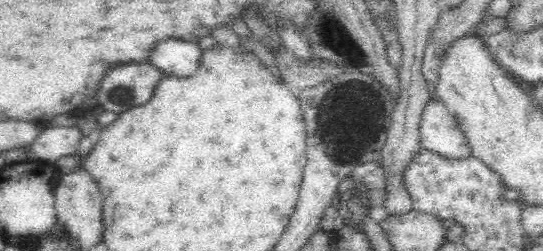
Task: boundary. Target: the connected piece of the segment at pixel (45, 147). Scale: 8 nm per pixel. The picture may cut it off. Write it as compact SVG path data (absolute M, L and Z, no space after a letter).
M46 124L44 132L27 148L27 160L55 163L61 157L79 153L81 139L83 131L75 124L72 127Z

